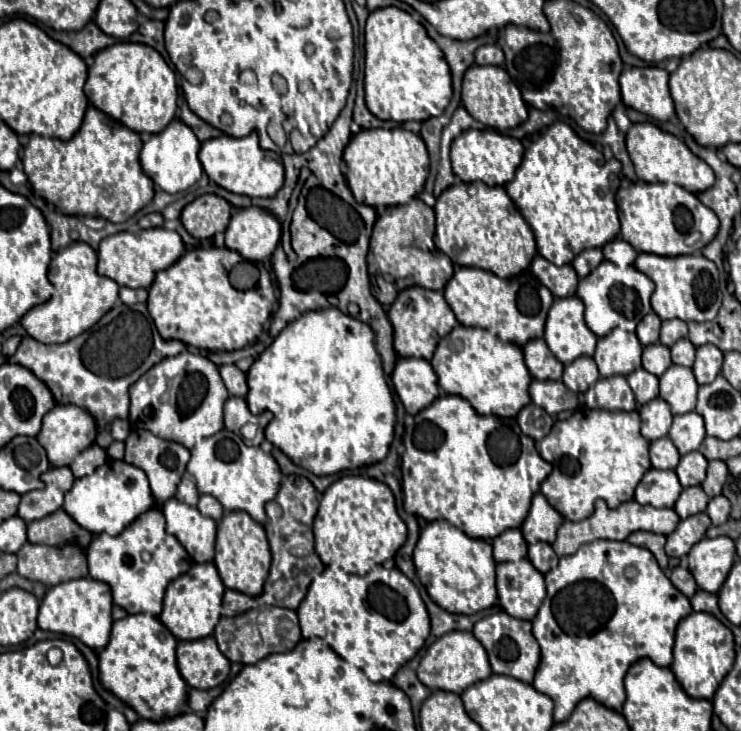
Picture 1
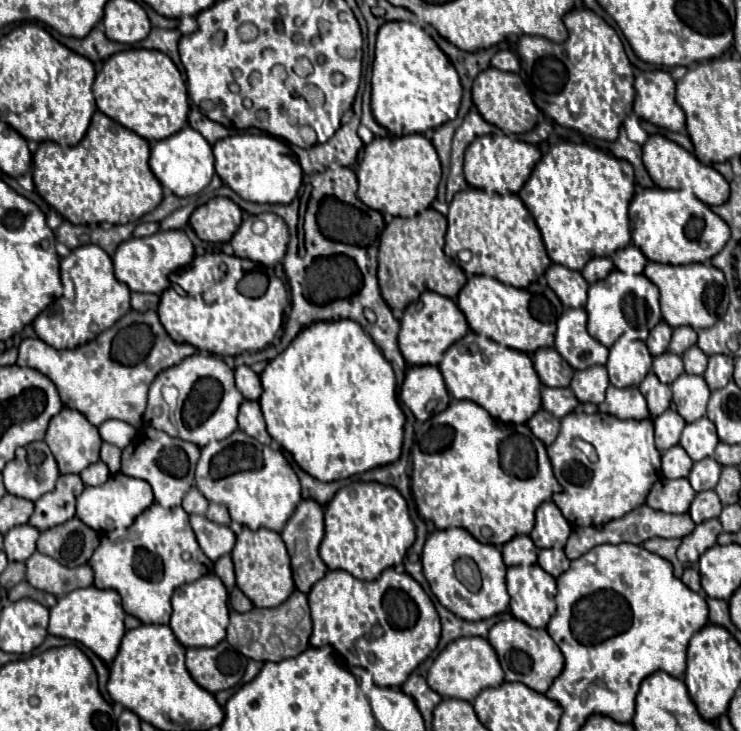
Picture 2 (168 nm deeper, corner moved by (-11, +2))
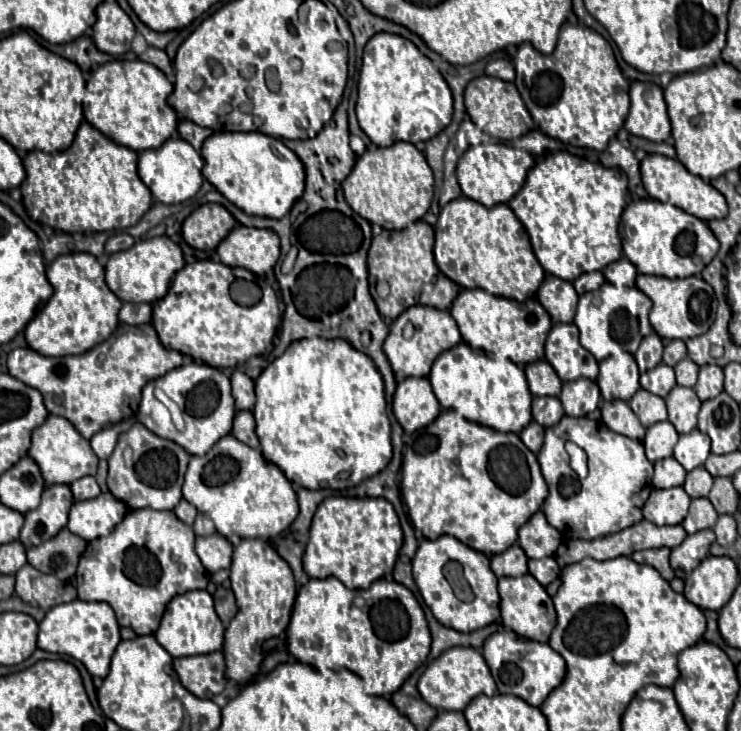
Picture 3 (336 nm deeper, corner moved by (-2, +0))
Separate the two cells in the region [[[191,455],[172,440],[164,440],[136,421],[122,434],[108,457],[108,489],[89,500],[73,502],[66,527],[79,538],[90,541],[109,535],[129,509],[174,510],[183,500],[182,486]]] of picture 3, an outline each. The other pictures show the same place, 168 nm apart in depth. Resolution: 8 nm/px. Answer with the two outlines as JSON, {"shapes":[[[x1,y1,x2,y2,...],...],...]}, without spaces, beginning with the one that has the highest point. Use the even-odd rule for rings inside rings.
{"shapes":[[[136,421,133,426,122,434,118,443,108,457,108,489,118,500,123,500,128,509,138,510,153,508,153,510,174,510,180,500,183,500,182,486,185,480,185,472,191,455,172,440,164,440,148,430,146,426]],[[103,491,89,500,73,502,66,527,79,538,95,540,114,531,128,511,126,502,115,498,110,491]]]}

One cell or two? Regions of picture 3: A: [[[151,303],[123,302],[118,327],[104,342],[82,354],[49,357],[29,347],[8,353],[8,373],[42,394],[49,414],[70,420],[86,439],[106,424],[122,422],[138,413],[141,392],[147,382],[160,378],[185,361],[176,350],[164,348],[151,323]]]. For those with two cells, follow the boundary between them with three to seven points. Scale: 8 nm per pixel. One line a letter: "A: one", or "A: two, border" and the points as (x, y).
A: two, border (120, 322), (132, 325), (150, 323)

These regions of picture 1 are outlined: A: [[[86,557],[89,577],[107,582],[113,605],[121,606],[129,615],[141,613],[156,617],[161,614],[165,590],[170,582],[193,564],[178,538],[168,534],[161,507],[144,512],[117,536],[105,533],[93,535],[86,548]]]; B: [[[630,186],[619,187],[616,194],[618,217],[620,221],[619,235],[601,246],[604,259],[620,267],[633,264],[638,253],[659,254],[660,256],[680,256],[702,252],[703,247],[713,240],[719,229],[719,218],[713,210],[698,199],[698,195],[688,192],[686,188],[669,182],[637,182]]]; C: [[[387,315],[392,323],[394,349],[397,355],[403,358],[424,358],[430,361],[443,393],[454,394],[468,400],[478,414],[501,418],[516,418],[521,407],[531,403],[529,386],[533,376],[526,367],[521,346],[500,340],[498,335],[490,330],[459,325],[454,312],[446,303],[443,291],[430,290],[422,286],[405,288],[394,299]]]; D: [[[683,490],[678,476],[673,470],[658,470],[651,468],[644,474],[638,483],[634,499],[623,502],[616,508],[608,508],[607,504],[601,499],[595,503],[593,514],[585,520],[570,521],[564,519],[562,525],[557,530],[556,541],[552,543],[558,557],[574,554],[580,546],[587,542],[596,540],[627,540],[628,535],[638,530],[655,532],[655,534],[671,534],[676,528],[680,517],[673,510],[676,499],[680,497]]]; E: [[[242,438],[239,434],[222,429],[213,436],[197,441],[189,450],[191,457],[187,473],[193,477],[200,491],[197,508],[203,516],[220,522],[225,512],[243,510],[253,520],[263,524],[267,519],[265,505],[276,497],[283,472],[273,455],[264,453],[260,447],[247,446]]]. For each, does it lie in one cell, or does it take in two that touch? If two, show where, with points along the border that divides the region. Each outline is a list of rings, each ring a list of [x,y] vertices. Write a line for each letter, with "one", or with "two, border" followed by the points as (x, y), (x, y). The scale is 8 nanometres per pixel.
A: one
B: two, border (618, 236), (625, 239), (638, 252)
C: two, border (459, 325), (456, 325), (439, 341), (432, 357), (428, 360)
D: two, border (634, 499), (640, 503), (648, 503), (655, 507), (672, 508)
E: two, border (201, 495), (209, 493), (225, 511)

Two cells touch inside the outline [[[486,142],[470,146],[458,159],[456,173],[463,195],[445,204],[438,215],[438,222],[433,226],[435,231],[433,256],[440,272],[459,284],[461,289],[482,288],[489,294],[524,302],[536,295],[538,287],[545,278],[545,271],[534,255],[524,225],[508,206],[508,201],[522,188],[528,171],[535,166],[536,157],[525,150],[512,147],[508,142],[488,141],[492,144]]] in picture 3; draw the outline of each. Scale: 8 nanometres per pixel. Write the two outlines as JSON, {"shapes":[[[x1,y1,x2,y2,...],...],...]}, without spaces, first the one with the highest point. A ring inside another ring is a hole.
{"shapes":[[[488,141,470,146,457,162,457,179,463,195,482,206,490,208,496,204,508,203,522,188,528,171,535,166,536,157,525,150,512,147,508,142]],[[460,195,459,198,445,204,437,221,433,226,435,231,433,256,436,259,436,265,442,274,459,284,461,289,482,288,489,294,512,298,518,302,524,302,529,297,536,295,538,287,545,278,545,271,534,255,530,237,528,237,524,225,518,220,508,203,486,208,480,202]]]}

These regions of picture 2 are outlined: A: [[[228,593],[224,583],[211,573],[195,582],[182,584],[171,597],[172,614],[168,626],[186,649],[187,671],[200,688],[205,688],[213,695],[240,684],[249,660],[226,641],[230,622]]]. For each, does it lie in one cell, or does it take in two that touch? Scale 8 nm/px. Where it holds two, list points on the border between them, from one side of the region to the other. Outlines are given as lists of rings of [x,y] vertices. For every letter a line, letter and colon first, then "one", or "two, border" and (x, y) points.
A: two, border (225, 640), (223, 639), (211, 647), (185, 648)

